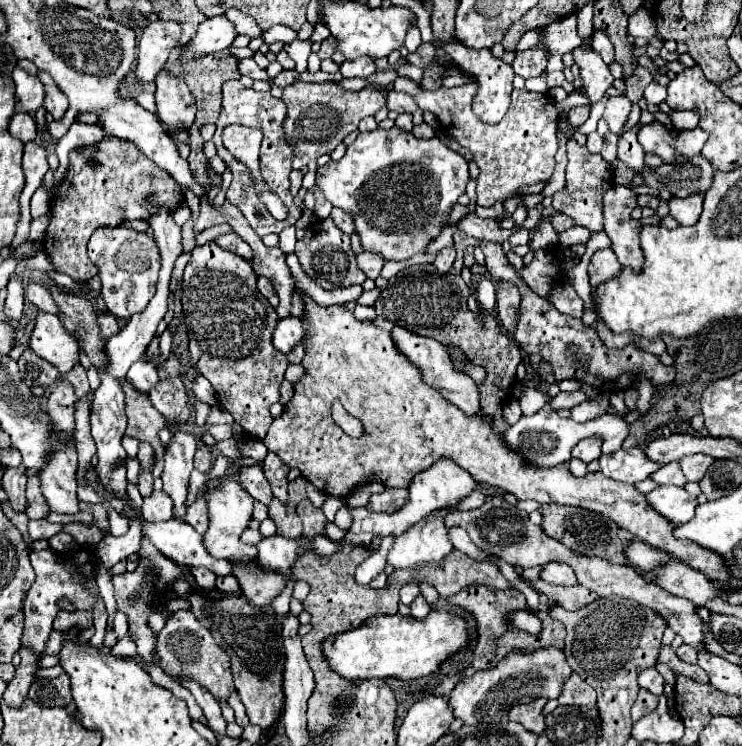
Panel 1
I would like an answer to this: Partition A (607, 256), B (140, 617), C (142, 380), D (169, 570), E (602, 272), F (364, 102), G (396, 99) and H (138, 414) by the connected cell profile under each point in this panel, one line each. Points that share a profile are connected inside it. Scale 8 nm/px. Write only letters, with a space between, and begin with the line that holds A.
A E
B D
C
F
G
H

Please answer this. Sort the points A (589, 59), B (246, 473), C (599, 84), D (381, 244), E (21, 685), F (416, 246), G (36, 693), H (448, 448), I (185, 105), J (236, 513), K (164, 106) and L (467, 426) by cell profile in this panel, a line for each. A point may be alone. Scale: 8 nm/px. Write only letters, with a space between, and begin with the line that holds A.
A C
B
D F
E
G
H L
I K
J

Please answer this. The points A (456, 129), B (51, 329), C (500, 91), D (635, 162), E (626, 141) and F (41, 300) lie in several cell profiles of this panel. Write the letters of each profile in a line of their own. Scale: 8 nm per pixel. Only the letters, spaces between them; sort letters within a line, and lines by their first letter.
A
B
C
D E
F

